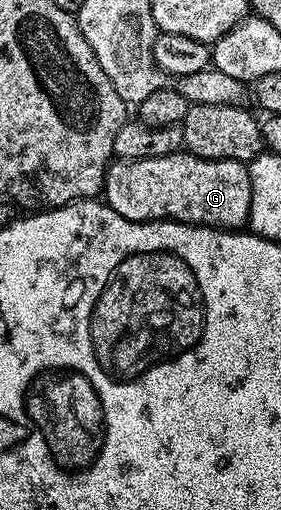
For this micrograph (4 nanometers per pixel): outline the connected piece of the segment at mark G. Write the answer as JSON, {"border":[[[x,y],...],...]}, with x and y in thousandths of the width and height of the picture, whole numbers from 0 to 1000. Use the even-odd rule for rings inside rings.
{"border":[[[662,294],[512,314],[413,312],[367,343],[363,390],[448,431],[626,431],[648,439],[722,439],[733,447],[851,451],[883,437],[893,359],[879,322],[843,314],[733,314]]]}

